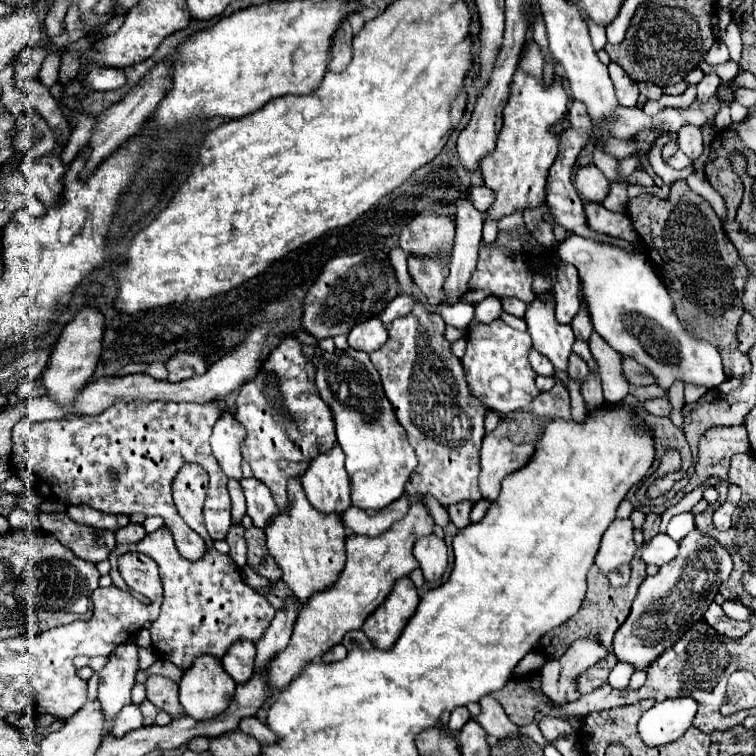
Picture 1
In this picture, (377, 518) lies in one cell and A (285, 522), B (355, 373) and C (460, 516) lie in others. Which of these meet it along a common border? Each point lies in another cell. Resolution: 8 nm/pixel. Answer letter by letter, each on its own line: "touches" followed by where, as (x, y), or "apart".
A: touches (342, 524)
B: touches (378, 509)
C: apart

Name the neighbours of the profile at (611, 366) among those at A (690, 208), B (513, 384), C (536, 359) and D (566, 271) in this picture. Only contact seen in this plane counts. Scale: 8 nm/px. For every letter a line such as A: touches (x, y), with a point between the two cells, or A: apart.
A: apart
B: apart
C: apart
D: apart

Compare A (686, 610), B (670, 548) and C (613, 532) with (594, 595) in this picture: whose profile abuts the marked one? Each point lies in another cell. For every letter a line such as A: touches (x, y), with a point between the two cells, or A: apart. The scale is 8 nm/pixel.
A: touches (628, 614)
B: touches (641, 556)
C: touches (600, 569)

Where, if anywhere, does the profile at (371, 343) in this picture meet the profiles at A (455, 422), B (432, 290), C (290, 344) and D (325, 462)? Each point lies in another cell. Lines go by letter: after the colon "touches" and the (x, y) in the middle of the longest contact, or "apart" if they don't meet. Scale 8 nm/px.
A: touches (384, 342)
B: apart
C: apart
D: apart

